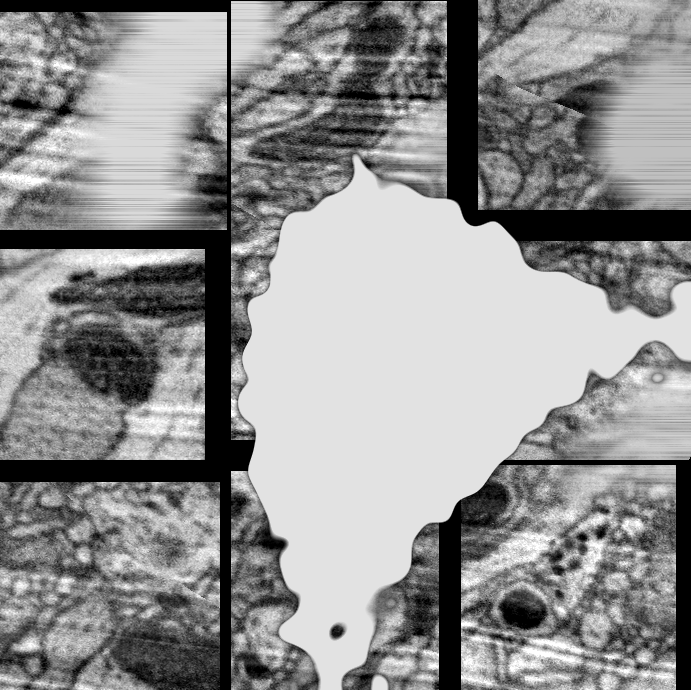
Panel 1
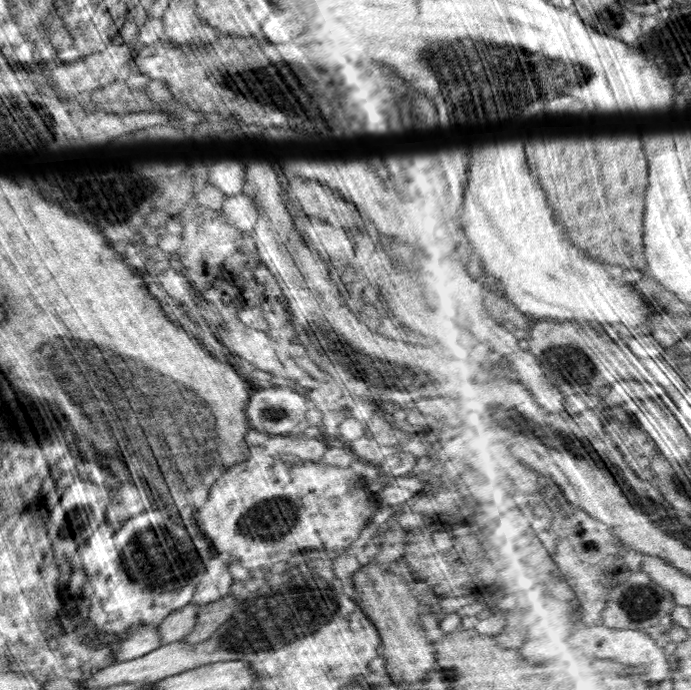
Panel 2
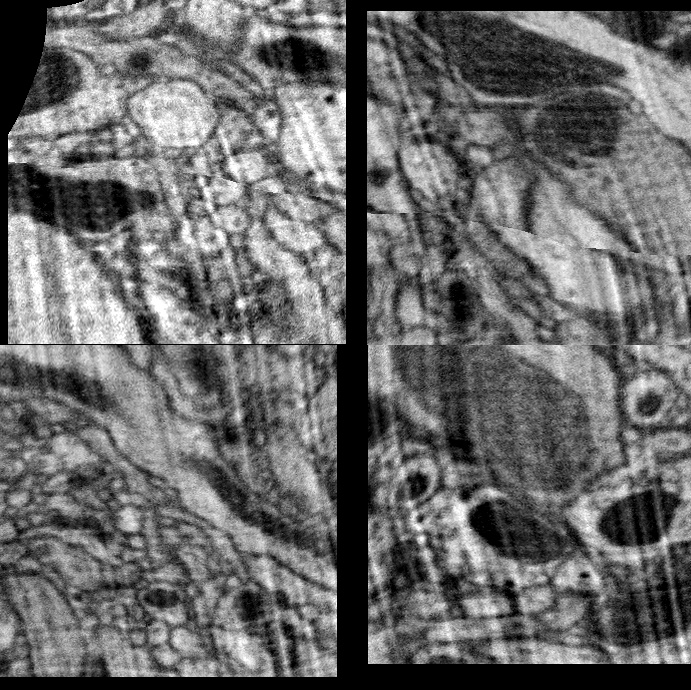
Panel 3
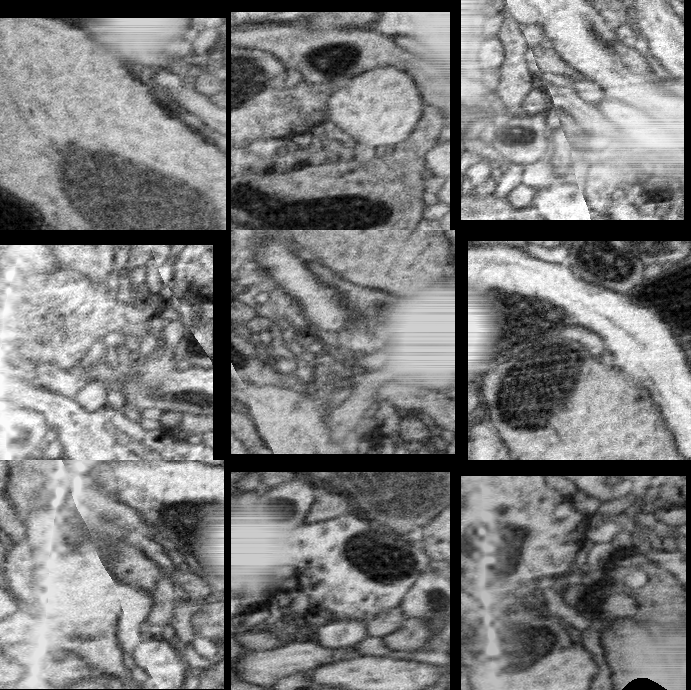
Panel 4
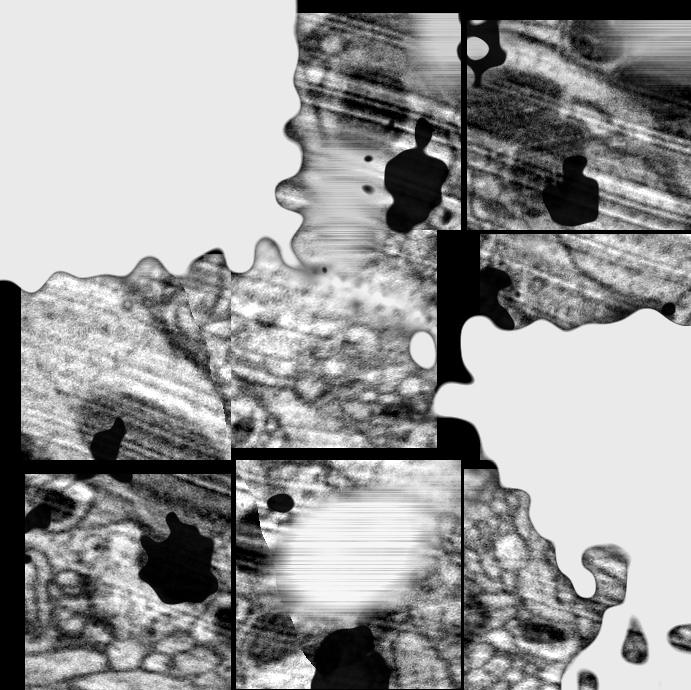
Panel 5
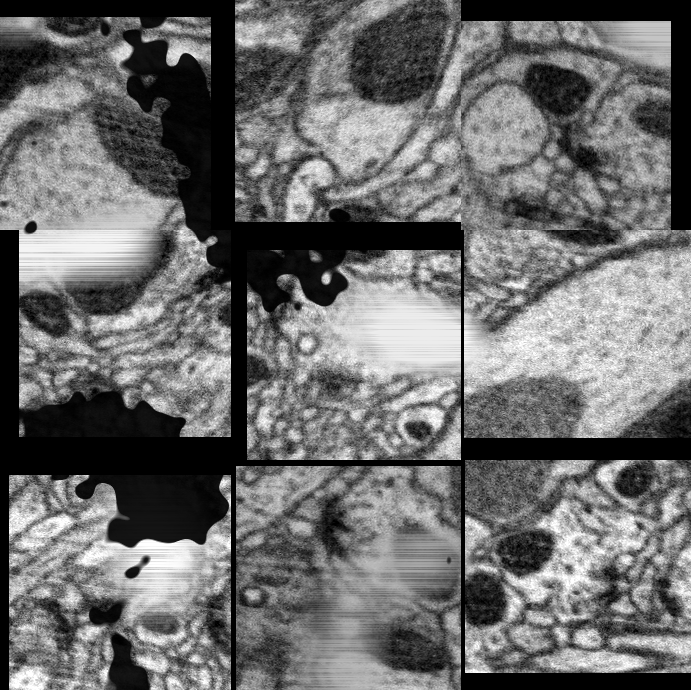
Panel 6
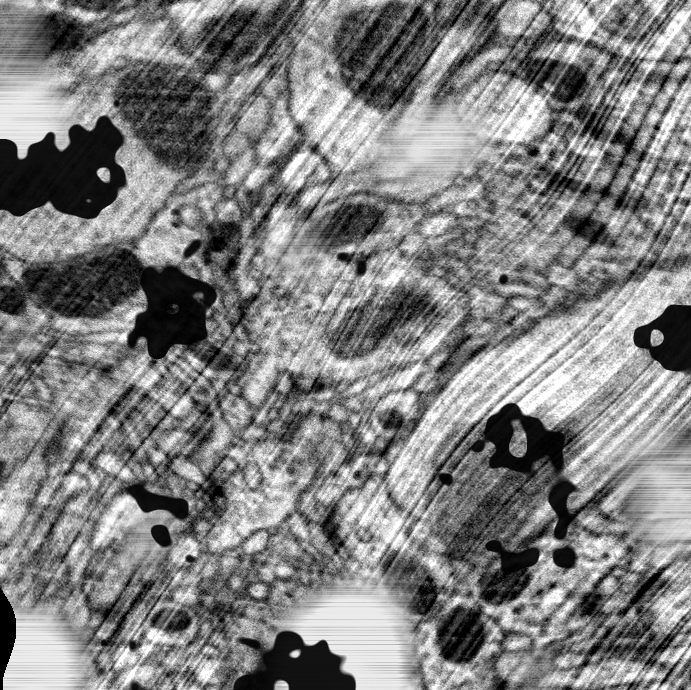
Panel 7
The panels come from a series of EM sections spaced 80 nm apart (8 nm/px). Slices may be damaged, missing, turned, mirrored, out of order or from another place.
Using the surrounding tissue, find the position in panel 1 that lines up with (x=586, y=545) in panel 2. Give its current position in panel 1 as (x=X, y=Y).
(x=572, y=559)

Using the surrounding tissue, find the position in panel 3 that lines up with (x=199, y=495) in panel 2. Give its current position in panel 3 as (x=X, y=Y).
(x=558, y=486)

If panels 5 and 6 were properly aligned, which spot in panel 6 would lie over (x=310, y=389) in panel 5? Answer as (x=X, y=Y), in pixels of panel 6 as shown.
(x=356, y=411)

